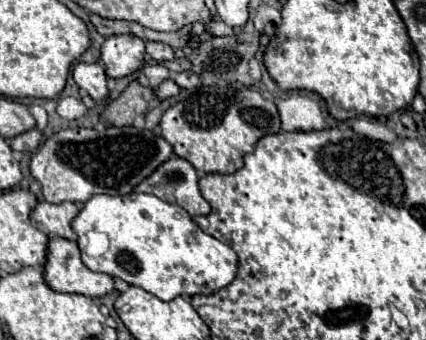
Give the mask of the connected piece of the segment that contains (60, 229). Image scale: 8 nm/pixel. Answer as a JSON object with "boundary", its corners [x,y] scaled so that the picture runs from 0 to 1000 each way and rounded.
{"boundary":[[[89,594],[89,606],[80,612],[70,647],[89,676],[103,676],[103,688],[113,688],[117,700],[141,694],[141,700],[160,700],[160,706],[178,706],[178,682],[169,676],[169,647],[183,629],[183,606],[164,600],[164,594],[146,594],[146,600],[113,600],[113,594]]]}

